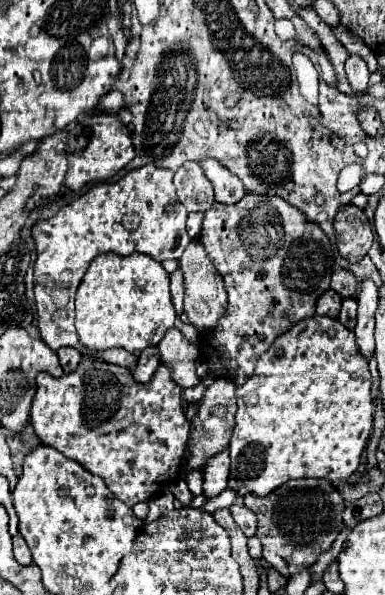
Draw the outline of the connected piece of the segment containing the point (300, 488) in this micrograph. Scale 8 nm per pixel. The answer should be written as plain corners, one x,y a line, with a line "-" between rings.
326,479
288,481
266,497
254,497
254,493
246,493
246,497
242,497
242,503
258,517
256,537
264,547
262,557
284,577
292,577
294,573
302,571
302,567
292,563
292,551
296,547
312,545
318,547
318,553
332,547
342,531
342,513
346,509
342,495

